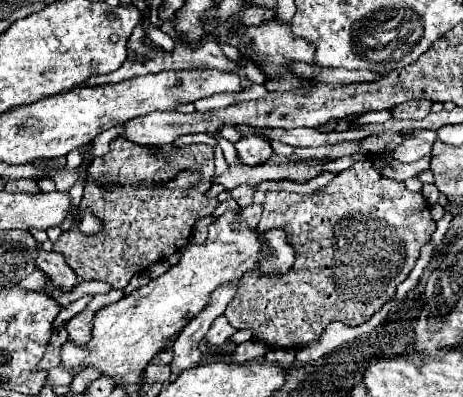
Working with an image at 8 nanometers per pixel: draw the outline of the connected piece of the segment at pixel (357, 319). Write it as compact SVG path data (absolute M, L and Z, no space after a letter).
M371 159L341 171L327 187L311 195L269 191L263 207L265 211L257 229L261 233L267 229L285 229L295 249L295 267L279 277L247 273L237 287L235 299L225 309L225 317L235 329L251 329L253 337L267 343L271 349L297 349L305 343L313 343L333 321L351 327L369 321L375 311L393 299L397 285L403 283L415 267L419 249L429 243L435 233L435 221L431 219L425 197L407 191L401 181L383 179L373 169Z

